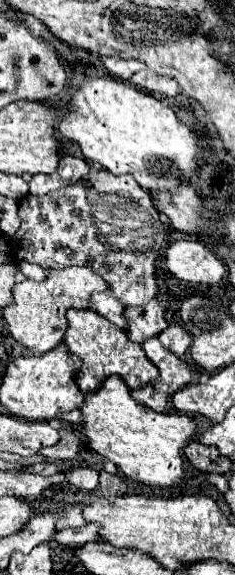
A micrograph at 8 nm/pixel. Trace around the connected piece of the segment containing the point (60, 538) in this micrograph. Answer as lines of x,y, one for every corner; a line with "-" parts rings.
88,523
88,525
84,525
84,527
80,527
80,529
62,529
62,531
58,531
56,533
56,537
54,537
60,545
84,545
84,543
88,543
88,541
96,541
96,539
100,539
98,537
98,525
96,523

